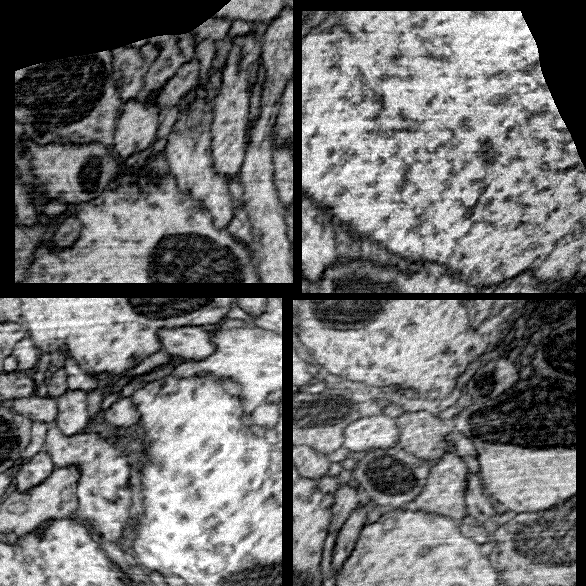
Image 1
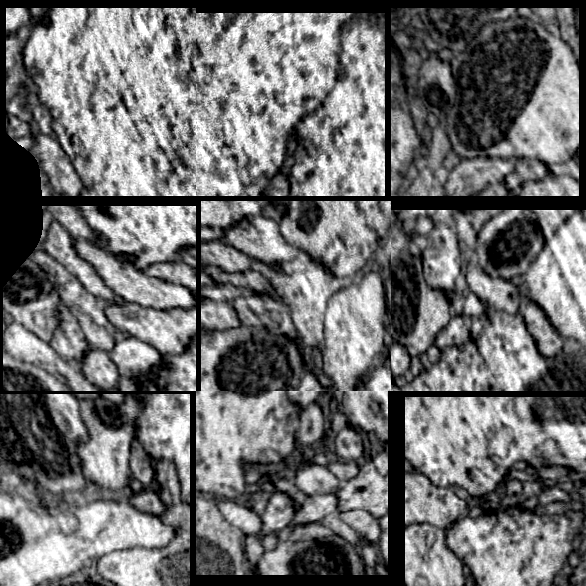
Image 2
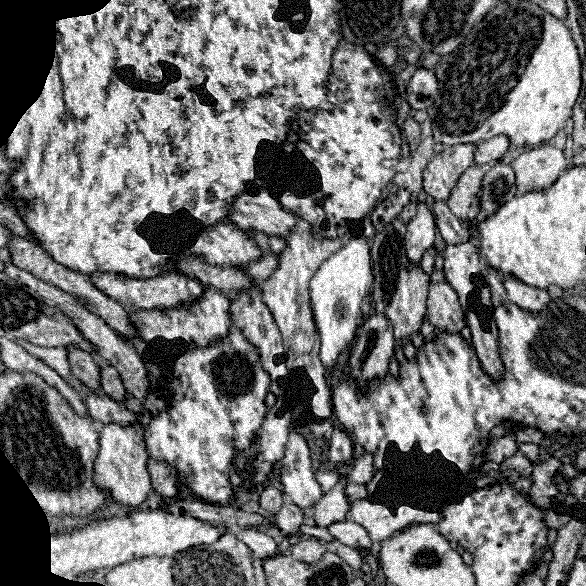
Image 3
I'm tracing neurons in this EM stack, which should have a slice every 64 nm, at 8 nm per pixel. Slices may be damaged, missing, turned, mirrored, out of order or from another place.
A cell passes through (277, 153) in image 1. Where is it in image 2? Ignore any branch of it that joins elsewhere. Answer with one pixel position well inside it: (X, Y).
(221, 255)

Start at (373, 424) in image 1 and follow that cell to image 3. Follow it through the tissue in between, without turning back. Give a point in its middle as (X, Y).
(420, 234)

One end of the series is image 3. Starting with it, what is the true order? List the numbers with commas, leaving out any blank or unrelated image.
3, 2, 1

